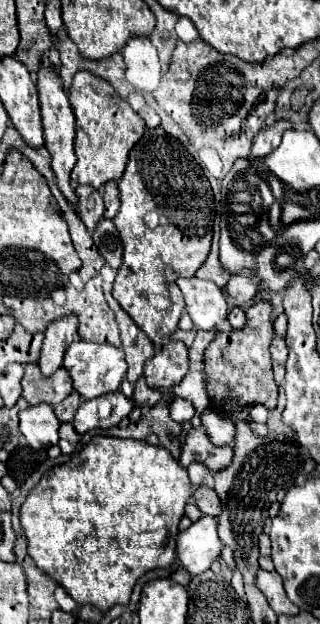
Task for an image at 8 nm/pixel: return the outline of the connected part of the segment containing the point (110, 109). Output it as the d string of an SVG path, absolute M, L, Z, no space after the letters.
M87 70L75 74L73 84L69 88L69 102L77 124L77 136L75 136L77 164L71 172L71 182L75 186L89 184L93 188L101 188L111 180L117 182L125 172L129 150L139 142L139 138L145 132L145 122L115 92L115 88L107 80Z

